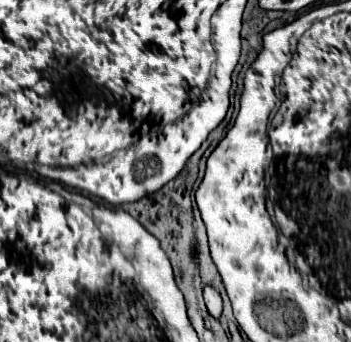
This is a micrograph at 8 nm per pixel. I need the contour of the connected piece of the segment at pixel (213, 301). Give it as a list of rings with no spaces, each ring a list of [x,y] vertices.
[[[205,287],[203,289],[203,297],[205,297],[205,305],[209,309],[209,313],[219,319],[221,313],[223,313],[223,301],[221,301],[221,295],[213,289],[213,287]]]

